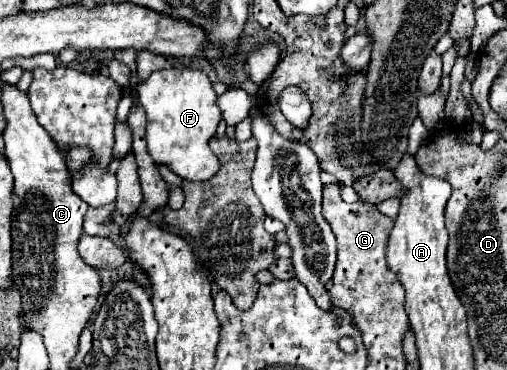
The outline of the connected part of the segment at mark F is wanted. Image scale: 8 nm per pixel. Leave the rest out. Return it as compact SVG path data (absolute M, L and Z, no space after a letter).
M185 67L185 69L163 69L155 71L149 79L139 83L135 87L139 103L147 111L147 149L149 155L157 165L165 165L169 171L179 175L181 179L187 181L207 181L219 171L219 159L215 153L209 149L209 139L215 135L217 123L221 119L221 111L215 105L215 91L211 87L211 81L207 73Z

